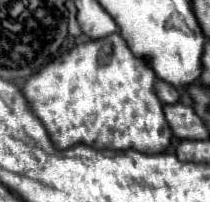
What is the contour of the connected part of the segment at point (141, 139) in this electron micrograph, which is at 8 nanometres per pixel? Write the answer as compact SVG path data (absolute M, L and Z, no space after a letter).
M113 32L99 40L81 42L73 46L67 54L53 58L45 68L41 68L25 82L23 94L33 114L37 114L37 118L47 128L53 146L57 148L69 148L73 144L85 142L87 146L93 148L107 148L107 150L133 148L143 154L161 154L169 146L173 134L165 120L163 102L155 92L155 82L157 76L153 68L147 64L147 60L135 56L129 50L123 36L119 32Z

